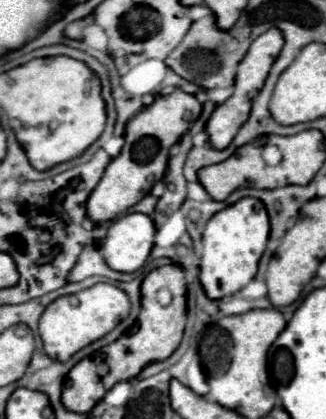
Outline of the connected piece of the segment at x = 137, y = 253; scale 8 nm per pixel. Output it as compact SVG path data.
M126 213L118 217L102 243L106 263L122 273L140 269L154 245L154 233L156 227L144 213Z

